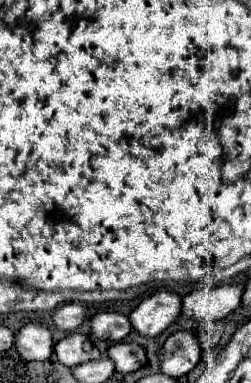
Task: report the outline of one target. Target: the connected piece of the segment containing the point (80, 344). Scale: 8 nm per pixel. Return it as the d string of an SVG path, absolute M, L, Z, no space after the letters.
M70 333L64 339L60 339L54 345L54 353L56 353L58 361L68 367L76 367L80 363L100 357L98 347L90 341L88 335L82 335L82 333Z

